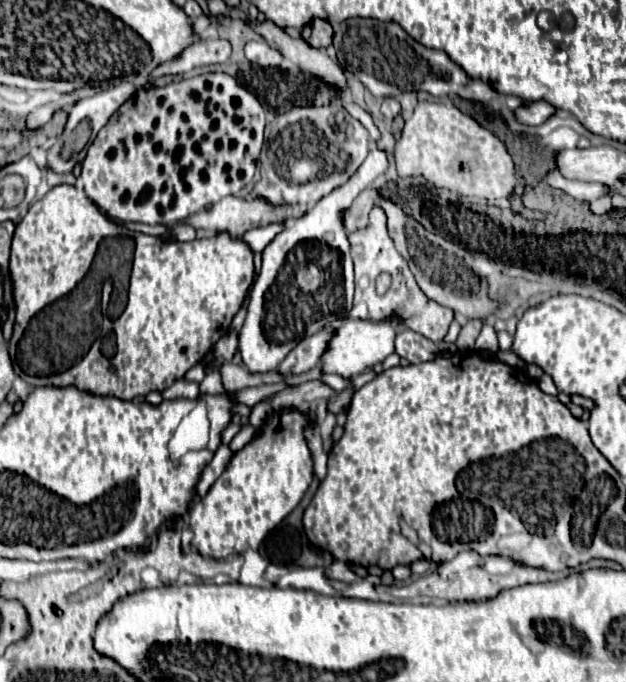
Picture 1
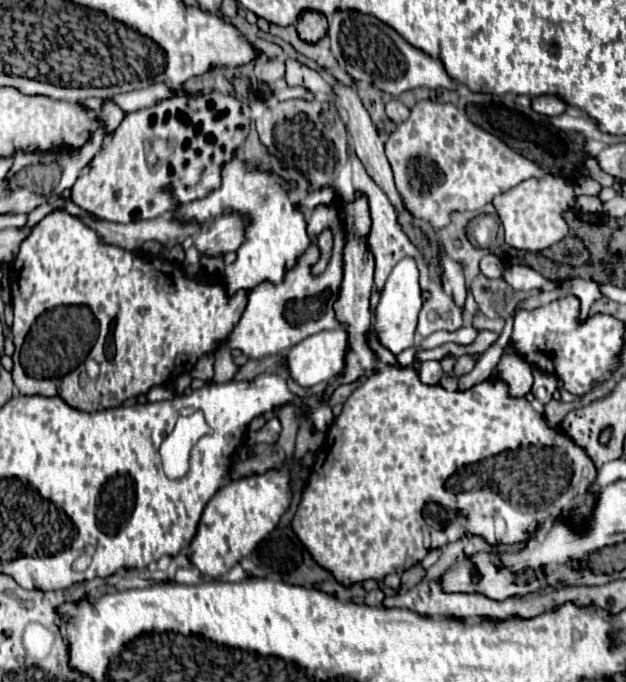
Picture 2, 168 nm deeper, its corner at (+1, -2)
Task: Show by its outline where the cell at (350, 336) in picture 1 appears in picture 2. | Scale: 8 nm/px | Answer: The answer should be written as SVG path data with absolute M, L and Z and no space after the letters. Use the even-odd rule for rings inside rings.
M341 328L323 330L291 346L285 352L285 368L289 370L291 380L297 382L299 386L315 386L319 382L329 382L333 376L341 374L341 370L345 368L345 350L347 350L345 330Z

